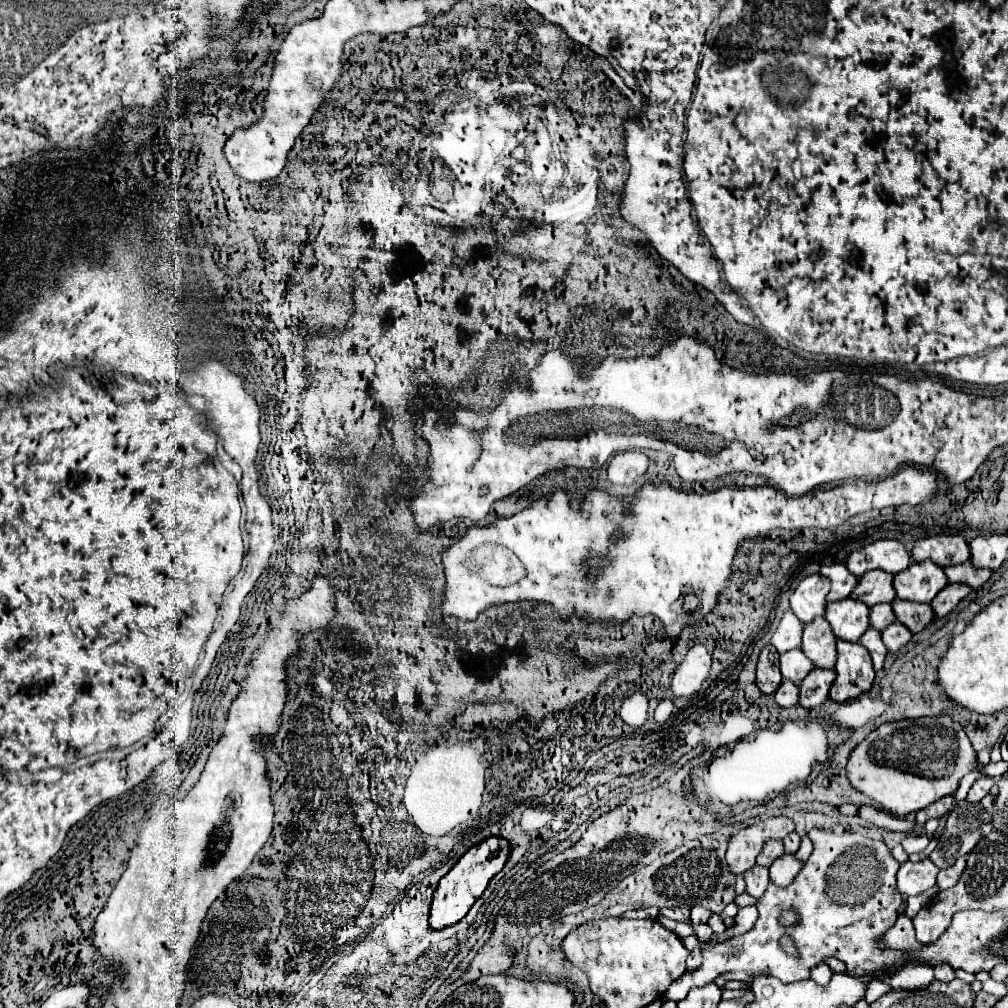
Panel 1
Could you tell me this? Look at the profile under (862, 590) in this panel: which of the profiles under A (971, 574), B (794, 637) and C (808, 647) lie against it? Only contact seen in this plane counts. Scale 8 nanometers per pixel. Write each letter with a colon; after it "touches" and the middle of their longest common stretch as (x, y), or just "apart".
A: apart
B: apart
C: apart

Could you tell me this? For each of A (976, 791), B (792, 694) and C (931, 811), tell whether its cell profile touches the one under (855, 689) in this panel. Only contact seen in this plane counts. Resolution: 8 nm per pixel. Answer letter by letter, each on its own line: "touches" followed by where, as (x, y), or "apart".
A: apart
B: apart
C: apart

